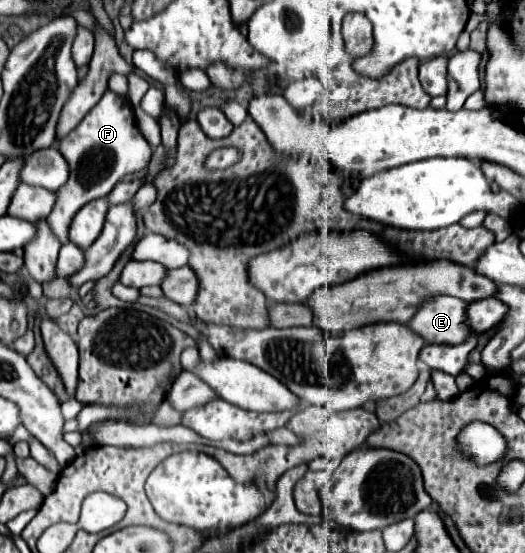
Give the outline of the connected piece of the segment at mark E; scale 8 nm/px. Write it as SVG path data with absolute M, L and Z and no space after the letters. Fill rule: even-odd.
M431 297L407 321L407 327L419 333L425 343L459 345L471 335L465 323L465 307L467 303L457 297Z

